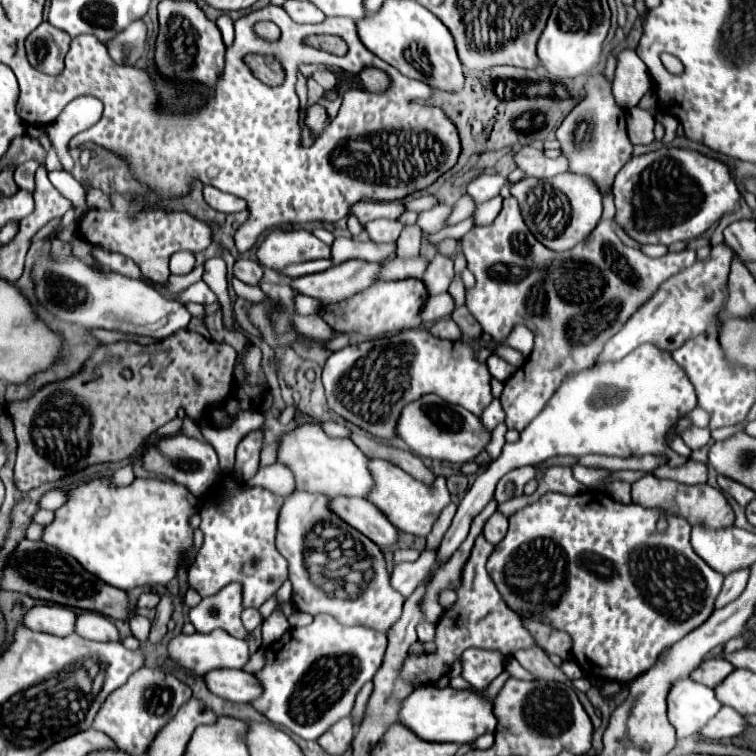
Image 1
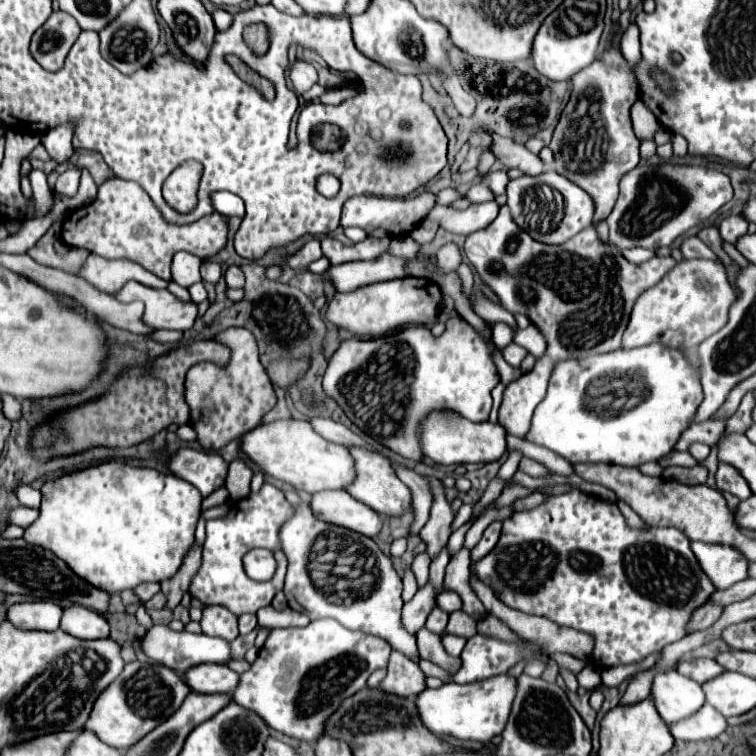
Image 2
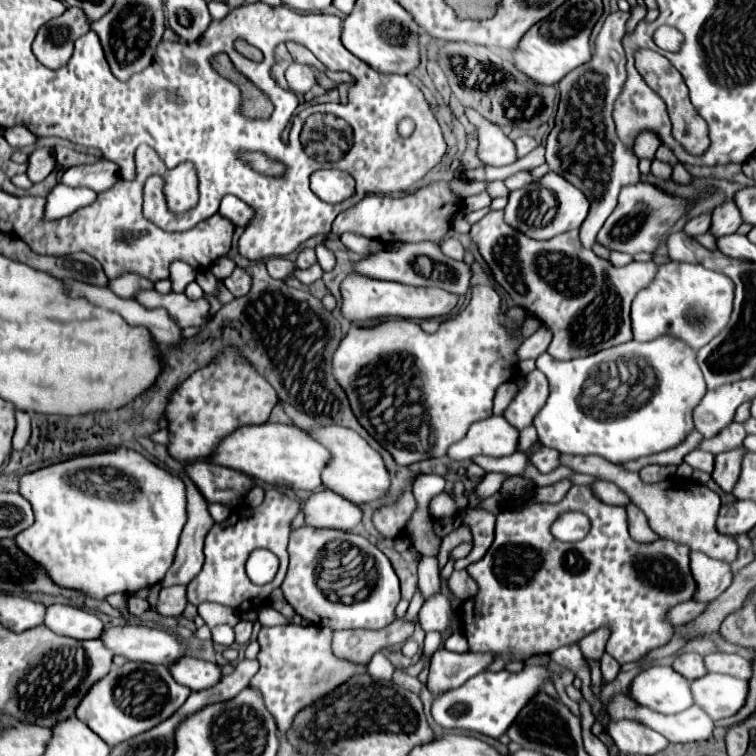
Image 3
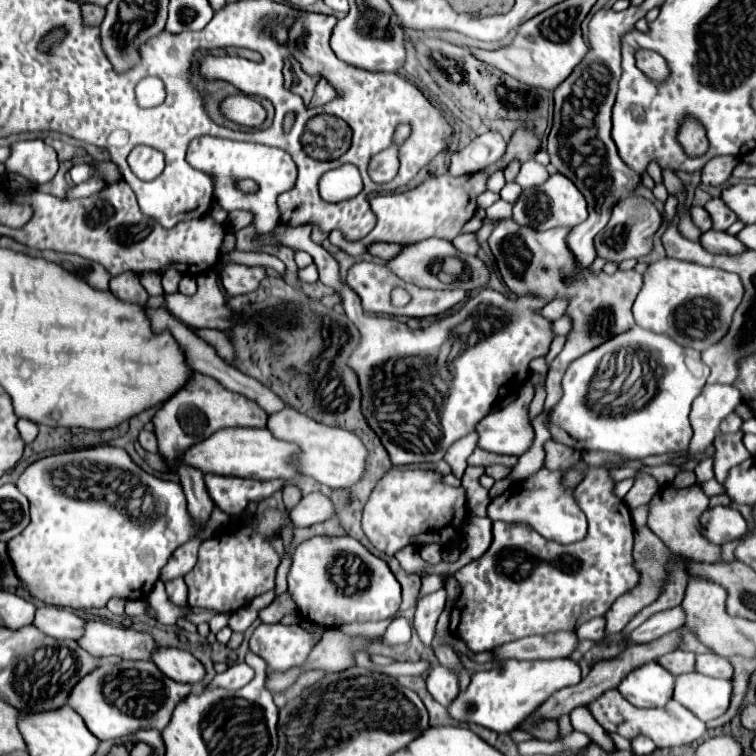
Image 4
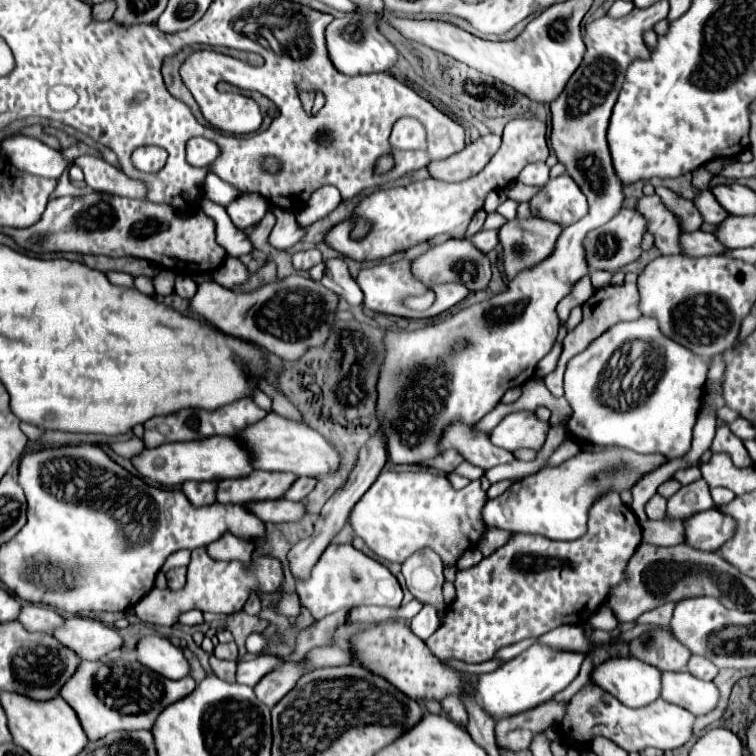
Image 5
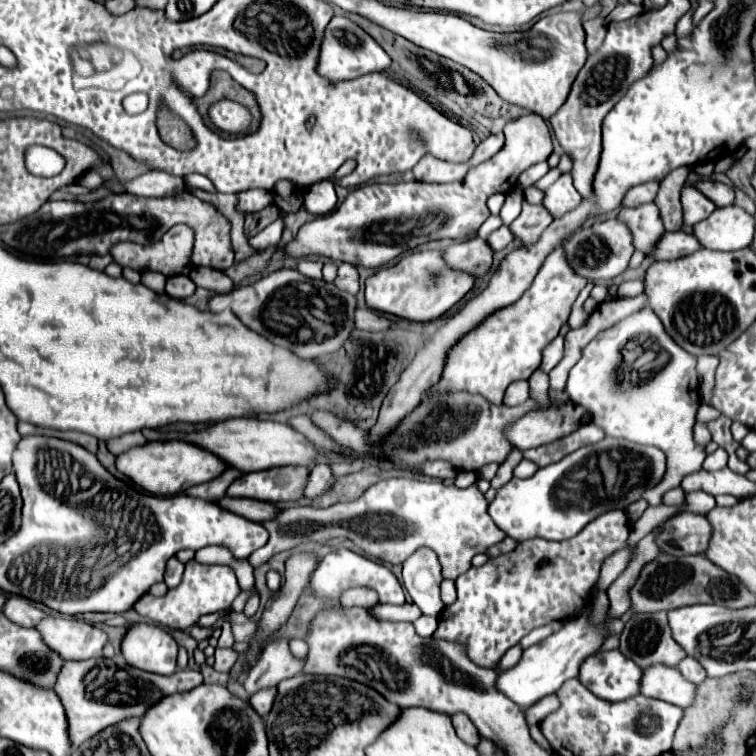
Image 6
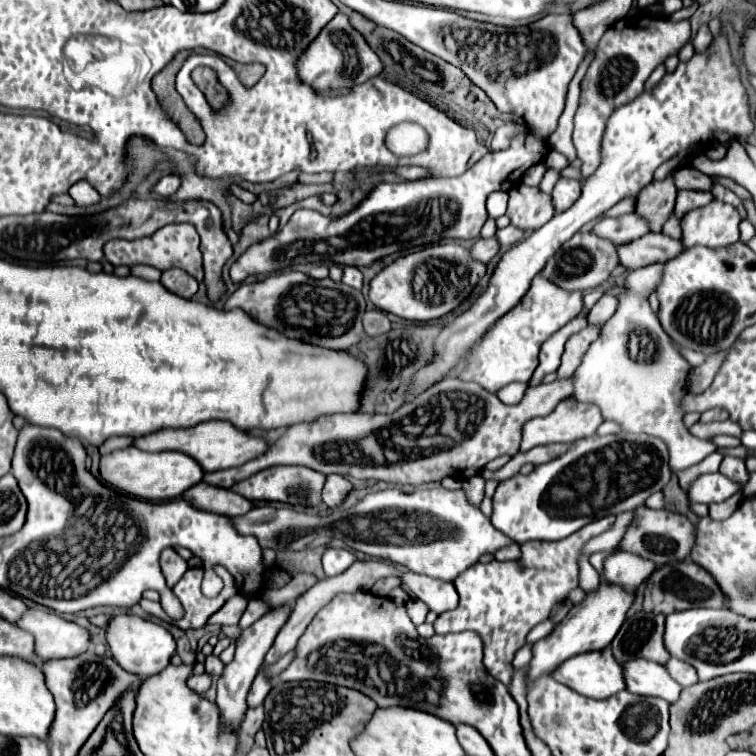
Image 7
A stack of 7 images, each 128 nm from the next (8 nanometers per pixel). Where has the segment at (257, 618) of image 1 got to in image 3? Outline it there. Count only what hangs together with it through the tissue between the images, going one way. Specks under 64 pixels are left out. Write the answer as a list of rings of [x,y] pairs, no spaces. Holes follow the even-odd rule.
[[[240,620],[234,626],[234,632],[236,632],[236,644],[246,644],[250,634],[252,634],[252,622],[250,620]]]

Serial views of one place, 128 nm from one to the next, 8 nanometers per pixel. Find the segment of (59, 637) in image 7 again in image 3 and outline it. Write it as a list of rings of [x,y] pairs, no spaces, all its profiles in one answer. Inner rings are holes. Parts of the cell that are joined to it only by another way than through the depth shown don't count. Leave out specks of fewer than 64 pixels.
[[[116,626],[106,628],[102,636],[106,648],[122,654],[126,660],[172,666],[190,652],[190,646],[180,638],[146,626]]]

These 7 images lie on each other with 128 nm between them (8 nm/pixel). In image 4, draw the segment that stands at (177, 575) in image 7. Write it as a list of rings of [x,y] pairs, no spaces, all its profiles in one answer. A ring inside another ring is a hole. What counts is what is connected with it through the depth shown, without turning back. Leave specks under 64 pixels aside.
[[[184,578],[166,582],[166,594],[174,606],[178,606],[182,610],[188,608],[188,586],[186,586]]]

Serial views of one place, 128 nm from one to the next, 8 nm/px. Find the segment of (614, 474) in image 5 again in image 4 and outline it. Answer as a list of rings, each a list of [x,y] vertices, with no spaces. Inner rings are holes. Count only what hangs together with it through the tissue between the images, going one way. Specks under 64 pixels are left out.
[[[542,468],[528,480],[512,484],[502,496],[498,496],[490,502],[488,518],[512,522],[512,524],[528,522],[544,538],[554,540],[558,544],[572,544],[572,542],[582,540],[586,536],[588,522],[586,522],[584,512],[572,498],[572,490],[566,490],[562,486],[562,474],[564,472],[548,472],[548,468]]]

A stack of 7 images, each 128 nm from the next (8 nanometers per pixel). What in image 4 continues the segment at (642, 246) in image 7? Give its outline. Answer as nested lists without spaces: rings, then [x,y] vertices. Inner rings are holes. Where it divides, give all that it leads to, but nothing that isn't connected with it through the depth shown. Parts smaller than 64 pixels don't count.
[[[716,230],[704,232],[700,238],[700,244],[712,254],[734,254],[736,256],[748,250],[736,236],[730,236],[728,232],[716,232]]]

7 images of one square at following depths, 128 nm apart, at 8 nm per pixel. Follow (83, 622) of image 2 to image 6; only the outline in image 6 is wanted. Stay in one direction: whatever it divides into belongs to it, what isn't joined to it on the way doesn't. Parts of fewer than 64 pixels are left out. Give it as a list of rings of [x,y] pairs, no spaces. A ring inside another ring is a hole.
[[[10,596],[8,604],[4,608],[4,616],[10,618],[12,622],[16,622],[18,626],[24,628],[36,628],[36,624],[40,620],[44,620],[48,614],[44,610],[40,610],[38,606],[34,606],[28,598],[22,596]]]

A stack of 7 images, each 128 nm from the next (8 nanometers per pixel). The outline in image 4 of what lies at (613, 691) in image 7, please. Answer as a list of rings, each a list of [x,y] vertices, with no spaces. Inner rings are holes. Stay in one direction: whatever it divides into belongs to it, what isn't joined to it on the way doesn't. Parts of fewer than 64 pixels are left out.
[[[656,662],[644,664],[644,668],[638,668],[632,676],[626,676],[618,690],[638,708],[662,708],[674,696],[674,682],[676,676],[666,672],[666,668]]]

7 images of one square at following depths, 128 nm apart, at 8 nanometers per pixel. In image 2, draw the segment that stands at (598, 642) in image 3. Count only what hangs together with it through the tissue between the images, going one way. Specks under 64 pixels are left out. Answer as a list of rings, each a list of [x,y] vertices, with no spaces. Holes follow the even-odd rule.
[[[470,578],[470,584],[472,584],[472,590],[478,594],[478,598],[480,598],[482,604],[484,604],[484,608],[486,608],[490,614],[494,614],[494,616],[498,616],[502,622],[506,622],[506,624],[508,624],[516,634],[520,634],[524,640],[536,644],[542,654],[550,656],[550,654],[556,654],[556,652],[566,652],[566,654],[570,654],[570,656],[576,656],[576,658],[582,658],[582,660],[584,660],[584,658],[588,656],[588,652],[592,650],[592,636],[584,636],[582,632],[576,632],[576,630],[572,630],[572,628],[558,626],[558,624],[554,624],[554,622],[550,622],[550,620],[546,620],[546,618],[540,618],[540,616],[530,616],[530,614],[512,610],[512,608],[508,608],[506,604],[502,604],[502,600],[494,594],[494,590],[492,590],[490,586],[482,584],[480,580],[472,580],[472,578]]]

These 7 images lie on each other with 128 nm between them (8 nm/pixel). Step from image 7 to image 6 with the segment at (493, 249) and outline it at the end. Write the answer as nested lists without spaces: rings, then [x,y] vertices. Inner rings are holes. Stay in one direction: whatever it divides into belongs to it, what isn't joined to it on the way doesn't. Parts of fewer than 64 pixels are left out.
[[[480,236],[464,242],[454,242],[446,250],[442,250],[442,258],[448,268],[466,272],[474,278],[486,276],[492,266],[492,250]]]

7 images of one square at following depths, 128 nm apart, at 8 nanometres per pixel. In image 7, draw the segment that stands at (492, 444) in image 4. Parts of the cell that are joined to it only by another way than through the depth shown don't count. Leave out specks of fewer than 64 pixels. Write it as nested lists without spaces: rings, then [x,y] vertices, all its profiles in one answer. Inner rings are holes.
[[[574,398],[562,400],[554,412],[544,418],[532,418],[522,428],[522,452],[528,452],[540,444],[552,442],[574,442],[580,438],[594,436],[602,424],[600,410],[592,404],[578,402]]]

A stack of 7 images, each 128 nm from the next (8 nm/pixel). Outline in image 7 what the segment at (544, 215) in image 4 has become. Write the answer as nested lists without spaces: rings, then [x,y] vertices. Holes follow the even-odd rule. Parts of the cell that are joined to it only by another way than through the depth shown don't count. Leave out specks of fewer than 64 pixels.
[[[560,178],[552,190],[552,204],[556,212],[568,210],[580,198],[580,182],[570,178]]]

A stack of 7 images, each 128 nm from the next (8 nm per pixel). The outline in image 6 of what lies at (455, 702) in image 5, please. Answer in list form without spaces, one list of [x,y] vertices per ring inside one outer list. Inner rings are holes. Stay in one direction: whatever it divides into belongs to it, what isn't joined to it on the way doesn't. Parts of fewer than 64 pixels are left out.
[[[456,712],[456,714],[452,716],[452,724],[454,724],[454,728],[456,728],[456,734],[458,734],[464,742],[468,742],[468,744],[472,744],[472,746],[476,746],[476,744],[480,742],[480,736],[478,736],[476,726],[474,726],[472,720],[470,720],[468,716],[464,716],[462,712]]]

